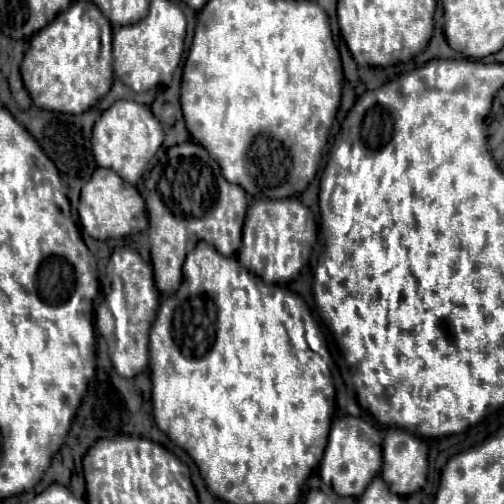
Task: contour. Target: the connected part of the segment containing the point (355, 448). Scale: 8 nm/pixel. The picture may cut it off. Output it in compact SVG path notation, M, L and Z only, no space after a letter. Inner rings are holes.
M344 416L334 420L330 430L330 440L320 462L320 476L326 484L334 488L338 496L358 498L366 486L380 474L382 468L382 435L373 425L362 418Z

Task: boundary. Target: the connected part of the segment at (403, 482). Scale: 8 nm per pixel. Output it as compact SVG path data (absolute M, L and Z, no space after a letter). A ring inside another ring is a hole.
M390 428L384 438L382 478L398 496L410 496L426 484L428 444L400 428Z

